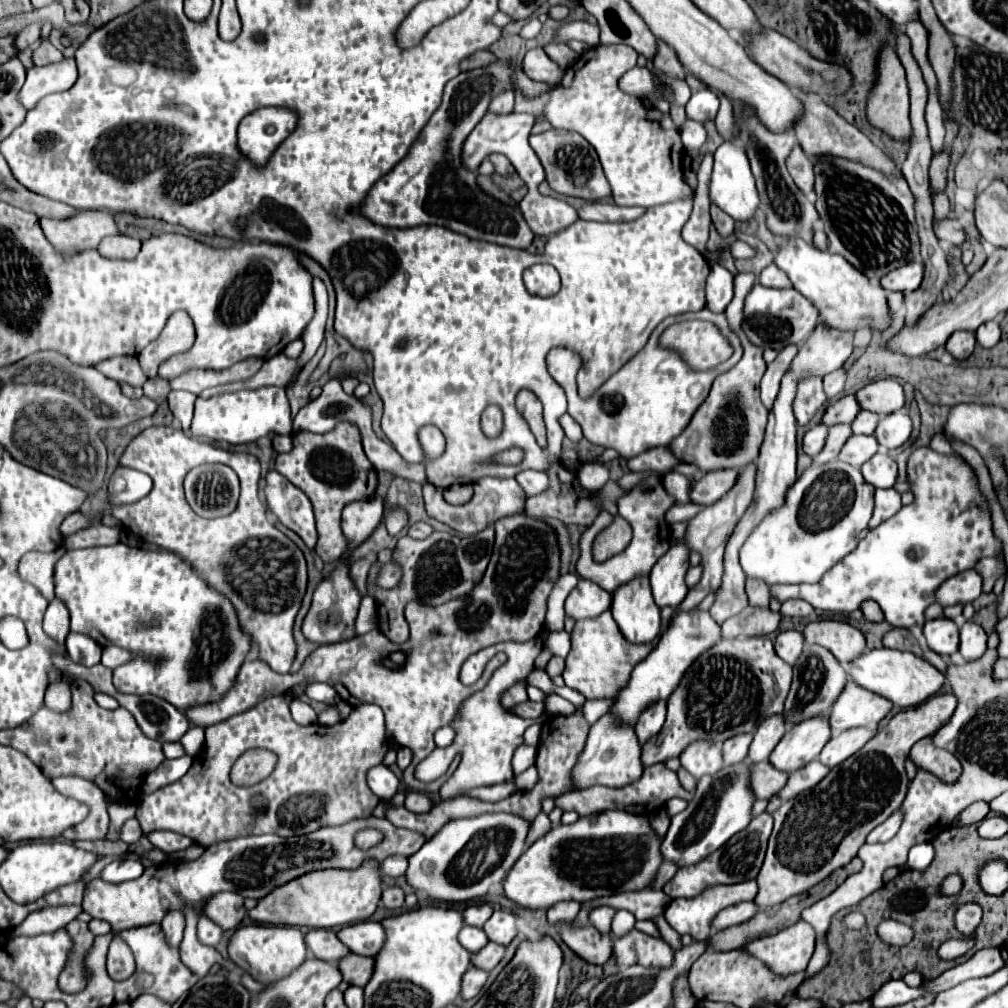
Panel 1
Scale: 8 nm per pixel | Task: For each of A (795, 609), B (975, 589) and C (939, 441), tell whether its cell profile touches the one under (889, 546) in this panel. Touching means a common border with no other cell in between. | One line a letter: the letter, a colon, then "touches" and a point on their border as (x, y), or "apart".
A: touches (804, 600)
B: touches (947, 579)
C: touches (939, 452)

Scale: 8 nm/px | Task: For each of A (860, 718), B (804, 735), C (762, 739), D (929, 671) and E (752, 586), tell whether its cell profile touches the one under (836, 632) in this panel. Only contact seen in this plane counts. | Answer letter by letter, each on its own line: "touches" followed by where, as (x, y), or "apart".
A: apart
B: apart
C: apart
D: touches (857, 658)
E: apart

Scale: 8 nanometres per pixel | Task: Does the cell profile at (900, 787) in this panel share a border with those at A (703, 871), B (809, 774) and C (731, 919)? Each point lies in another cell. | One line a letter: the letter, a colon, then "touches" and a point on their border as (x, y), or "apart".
A: touches (766, 846)
B: touches (807, 789)
C: touches (756, 905)

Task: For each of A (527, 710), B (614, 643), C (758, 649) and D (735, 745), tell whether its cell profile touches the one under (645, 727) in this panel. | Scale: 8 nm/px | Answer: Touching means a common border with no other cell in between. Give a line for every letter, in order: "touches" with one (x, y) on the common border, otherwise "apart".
A: apart
B: apart
C: touches (661, 726)
D: apart

